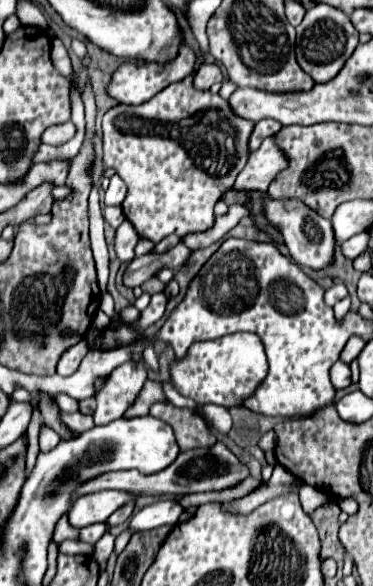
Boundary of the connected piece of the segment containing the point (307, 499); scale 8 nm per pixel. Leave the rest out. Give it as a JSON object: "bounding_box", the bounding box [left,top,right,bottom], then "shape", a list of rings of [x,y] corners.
{"bounding_box":[298,484,331,514],"shape":[[[304,484],[300,488],[298,496],[301,506],[307,514],[315,512],[319,506],[323,506],[323,504],[327,504],[331,500],[328,494],[308,484]]]}

